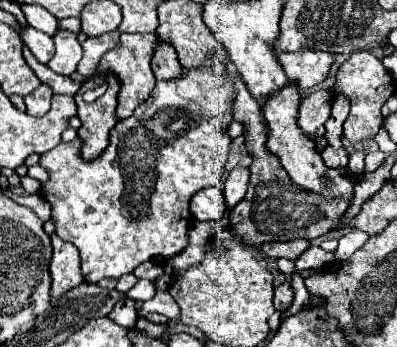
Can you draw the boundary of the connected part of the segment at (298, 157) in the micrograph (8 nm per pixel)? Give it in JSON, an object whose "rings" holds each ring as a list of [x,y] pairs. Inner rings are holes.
{"rings":[[[291,84],[265,100],[263,116],[265,116],[265,122],[269,126],[269,140],[267,140],[269,150],[275,156],[279,156],[283,168],[289,172],[291,180],[299,188],[303,188],[307,192],[313,192],[313,194],[321,194],[321,198],[325,198],[325,200],[333,200],[333,198],[351,200],[353,198],[355,176],[347,168],[327,168],[321,160],[321,156],[315,150],[313,138],[307,138],[301,130],[297,130],[299,100],[301,100],[301,96],[299,96],[297,88],[291,86]]]}

